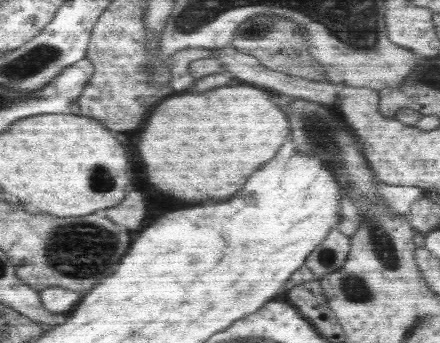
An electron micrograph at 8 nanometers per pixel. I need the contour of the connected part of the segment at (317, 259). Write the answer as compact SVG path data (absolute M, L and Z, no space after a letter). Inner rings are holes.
M337 228L330 229L328 236L315 246L303 264L310 268L316 278L322 278L341 269L349 250L349 236L342 234Z

